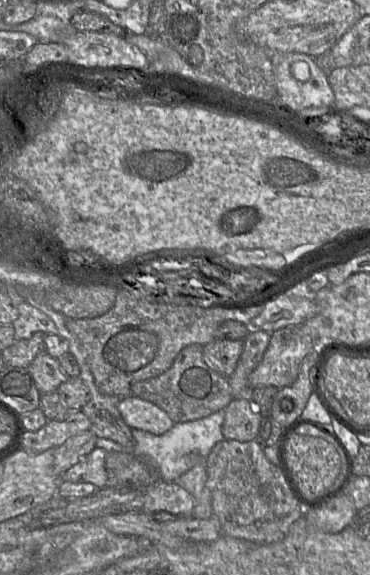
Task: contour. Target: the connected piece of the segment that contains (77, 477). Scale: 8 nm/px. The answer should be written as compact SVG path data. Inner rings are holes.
M95 447L88 455L70 467L61 476L61 481L73 483L92 483L97 489L108 486L105 469L107 452Z

